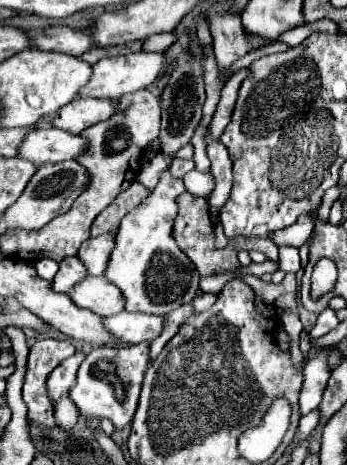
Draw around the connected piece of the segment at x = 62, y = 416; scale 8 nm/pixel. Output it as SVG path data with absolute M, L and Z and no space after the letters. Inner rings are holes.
M68 392L60 396L60 400L54 404L56 408L56 422L62 430L72 430L72 426L78 422L80 416L76 416L76 408L72 408L72 400L68 400Z

